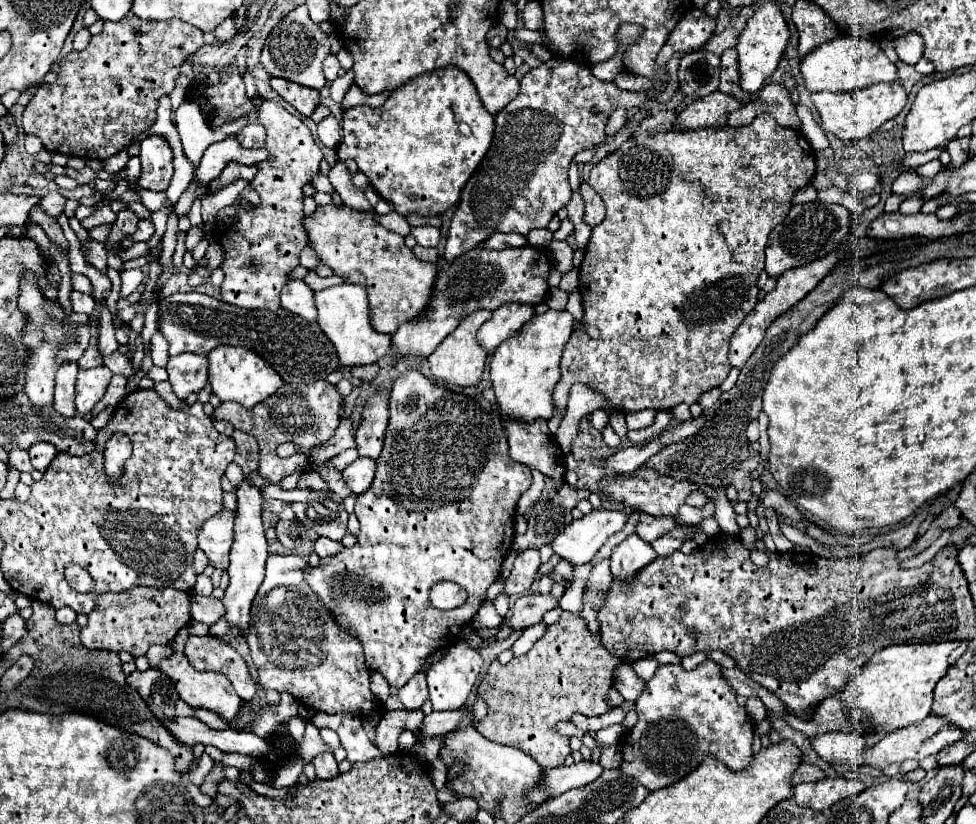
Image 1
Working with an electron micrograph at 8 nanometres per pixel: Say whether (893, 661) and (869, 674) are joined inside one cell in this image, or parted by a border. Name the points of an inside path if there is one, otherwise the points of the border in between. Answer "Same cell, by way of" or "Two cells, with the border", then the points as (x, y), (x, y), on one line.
Same cell, by way of (885, 674)

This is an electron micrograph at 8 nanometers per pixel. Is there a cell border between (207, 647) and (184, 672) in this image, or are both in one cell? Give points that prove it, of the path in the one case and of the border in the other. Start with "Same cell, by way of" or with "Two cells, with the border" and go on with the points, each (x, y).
Two cells, with the border (184, 652), (189, 662), (197, 670), (220, 672), (227, 676), (232, 681), (232, 687), (242, 698), (242, 701)

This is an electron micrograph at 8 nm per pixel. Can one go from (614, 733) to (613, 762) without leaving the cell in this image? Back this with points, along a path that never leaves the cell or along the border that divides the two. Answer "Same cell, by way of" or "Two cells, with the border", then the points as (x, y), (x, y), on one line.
Two cells, with the border (598, 763), (598, 761), (601, 759), (601, 752), (605, 748), (608, 748), (609, 746), (612, 746), (616, 743), (619, 744)

